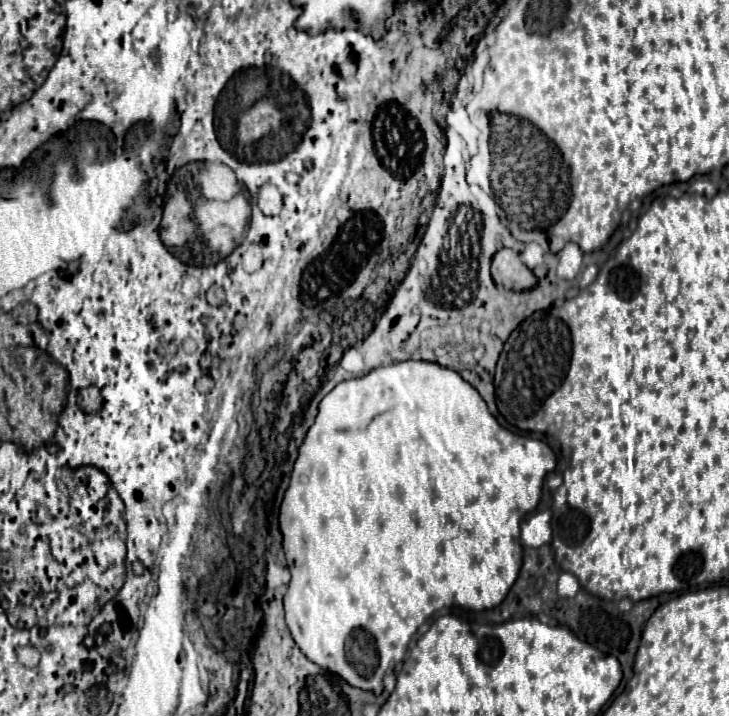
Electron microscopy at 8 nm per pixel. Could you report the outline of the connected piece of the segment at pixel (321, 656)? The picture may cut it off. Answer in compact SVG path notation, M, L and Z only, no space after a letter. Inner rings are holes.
M408 359L376 367L364 377L338 383L318 403L318 415L298 449L298 459L294 463L290 487L286 489L284 501L280 505L282 547L292 575L288 591L284 595L286 625L300 651L310 661L340 675L352 687L374 691L376 695L382 693L382 677L394 671L398 663L402 663L412 635L428 617L438 613L438 609L460 605L464 609L482 611L502 603L508 589L516 581L522 563L522 547L518 543L522 517L536 509L544 477L550 471L554 471L554 467L556 457L544 441L514 435L512 431L504 429L488 411L480 393L470 383L466 383L456 371L442 367L438 363ZM474 537L482 539L480 553L474 553Z

